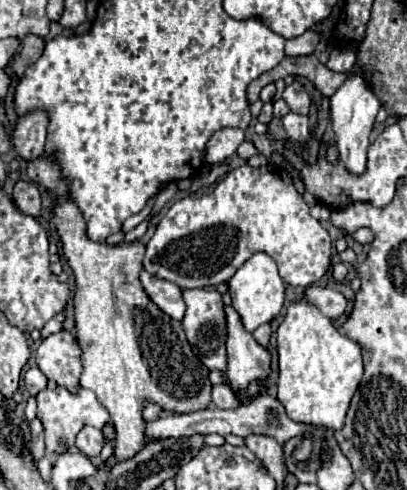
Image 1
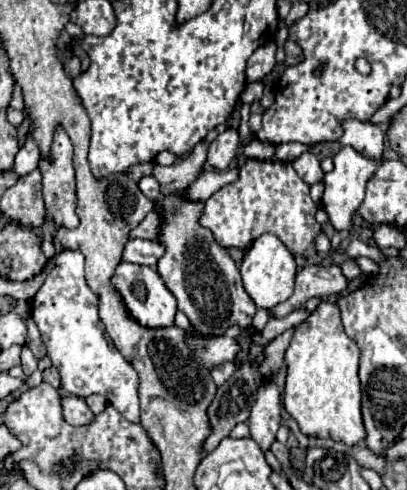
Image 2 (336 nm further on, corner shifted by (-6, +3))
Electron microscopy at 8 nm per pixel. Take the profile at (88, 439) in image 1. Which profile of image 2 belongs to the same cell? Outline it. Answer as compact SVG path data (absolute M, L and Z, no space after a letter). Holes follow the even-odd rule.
M78 396L62 398L62 414L64 414L64 420L72 426L84 426L84 424L92 422L92 418L94 418L94 414L86 406L84 398L78 398Z

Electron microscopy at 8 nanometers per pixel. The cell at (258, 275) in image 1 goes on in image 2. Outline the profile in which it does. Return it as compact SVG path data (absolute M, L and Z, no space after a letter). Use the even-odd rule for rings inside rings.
M262 234L252 242L252 248L248 250L242 266L240 266L242 282L250 298L256 306L270 310L278 302L284 302L294 292L294 280L296 280L296 262L292 252L284 246L284 242L276 234Z

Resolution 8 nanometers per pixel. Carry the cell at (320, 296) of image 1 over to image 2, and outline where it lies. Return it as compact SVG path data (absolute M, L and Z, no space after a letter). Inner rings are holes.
M304 266L296 276L294 294L270 308L270 314L274 318L284 318L292 310L302 308L312 296L334 298L336 294L346 290L346 284L348 282L338 266Z

